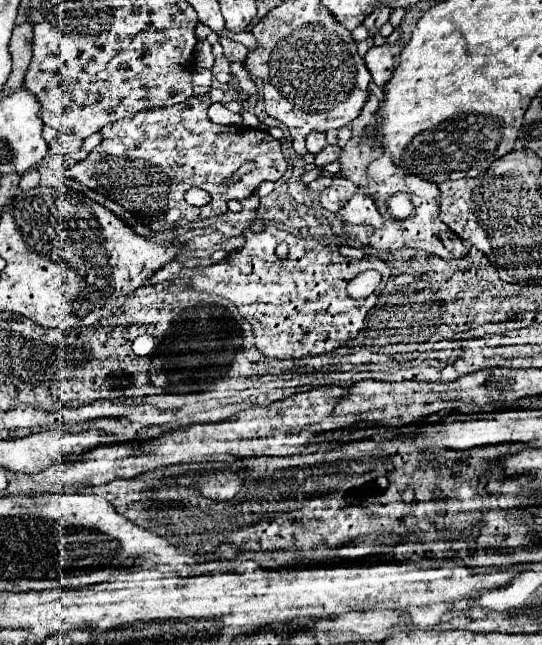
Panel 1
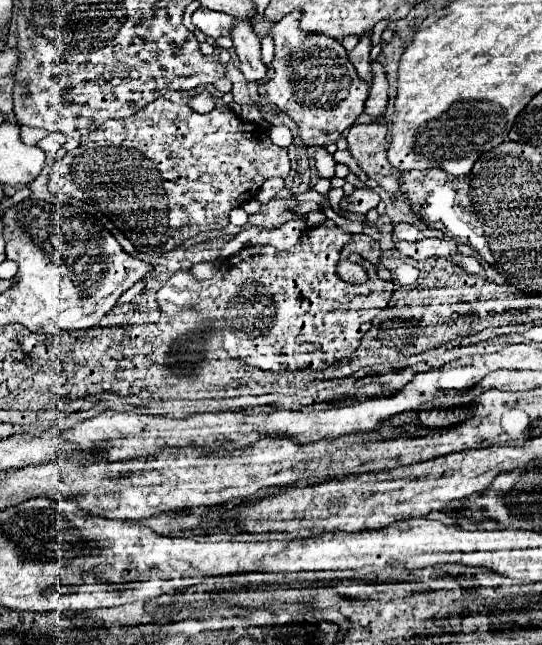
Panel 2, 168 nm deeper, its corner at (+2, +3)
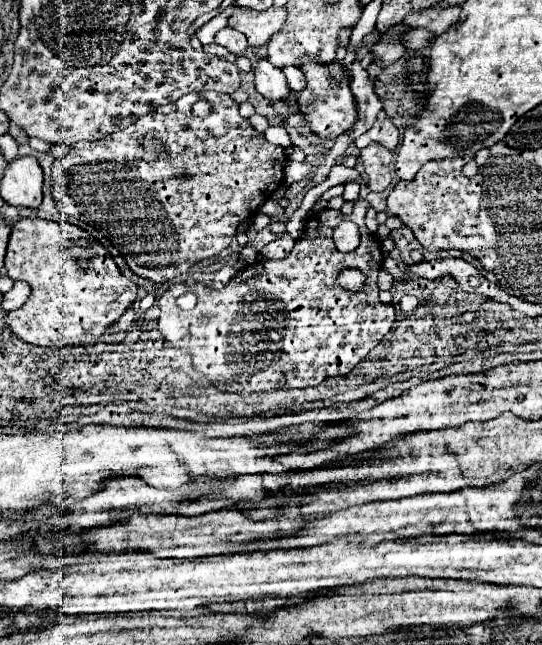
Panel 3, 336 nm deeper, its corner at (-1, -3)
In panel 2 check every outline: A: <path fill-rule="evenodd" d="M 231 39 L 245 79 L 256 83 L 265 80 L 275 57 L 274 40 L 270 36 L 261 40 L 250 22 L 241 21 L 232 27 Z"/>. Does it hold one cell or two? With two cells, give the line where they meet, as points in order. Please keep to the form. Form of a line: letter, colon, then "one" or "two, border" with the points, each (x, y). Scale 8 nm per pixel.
A: two, border (262, 40), (261, 59), (268, 67)

